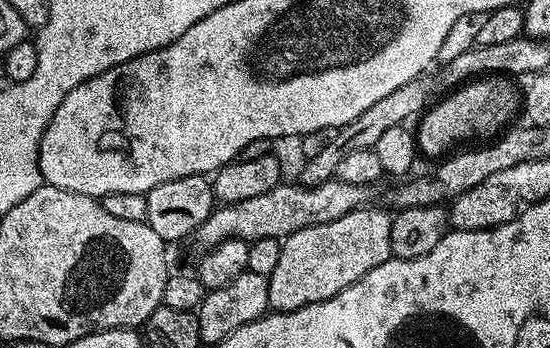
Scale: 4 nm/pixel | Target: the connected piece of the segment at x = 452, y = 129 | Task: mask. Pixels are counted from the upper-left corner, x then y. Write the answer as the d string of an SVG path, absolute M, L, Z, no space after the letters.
M480 75L452 88L448 92L451 93L448 97L443 97L440 101L438 98L418 118L418 121L420 120L419 129L417 128L418 152L422 156L424 153L427 157L439 159L464 143L474 142L471 141L474 137L491 139L502 134L515 121L514 117L517 115L519 117L521 113L521 89L511 81L514 80L507 75Z

